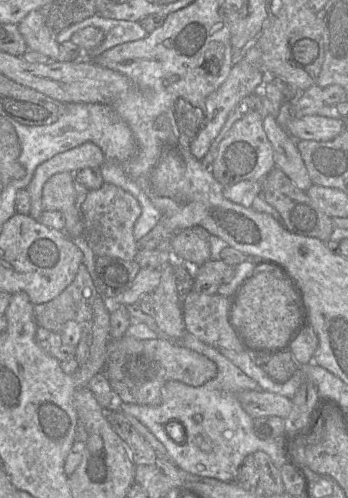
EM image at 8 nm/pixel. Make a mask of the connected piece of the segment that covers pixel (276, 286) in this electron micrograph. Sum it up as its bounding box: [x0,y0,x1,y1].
[232,265,301,353]

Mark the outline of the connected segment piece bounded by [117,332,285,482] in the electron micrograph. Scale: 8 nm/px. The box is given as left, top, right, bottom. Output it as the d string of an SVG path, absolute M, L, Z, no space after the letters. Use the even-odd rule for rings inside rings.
M186 332L183 337L176 342L213 361L217 365L216 377L198 387L189 386L179 381L168 380L161 389L162 402L160 405L148 406L117 401L118 409L132 415L147 427L149 431L164 445L175 464L180 469L193 475L215 478L223 482L234 482L242 461L248 455L252 455L256 451L267 453L273 464L280 469L285 464L280 448L281 440L266 442L259 439L254 432L254 419L244 411L236 398L236 394L240 391L261 390L258 383L248 377L240 368L223 356L218 349L203 343L194 335ZM196 415L201 416L200 422L195 421ZM168 427L171 433L173 433L174 428L179 428L179 432L180 430L183 432L184 429L184 441L182 443L176 443L173 441L171 436L168 435Z

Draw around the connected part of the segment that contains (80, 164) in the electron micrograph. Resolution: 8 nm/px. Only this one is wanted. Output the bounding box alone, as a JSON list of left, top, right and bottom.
[27,142,105,220]

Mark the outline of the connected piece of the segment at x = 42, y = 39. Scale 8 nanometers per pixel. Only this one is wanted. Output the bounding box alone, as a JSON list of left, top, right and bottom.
[17,9,69,61]

